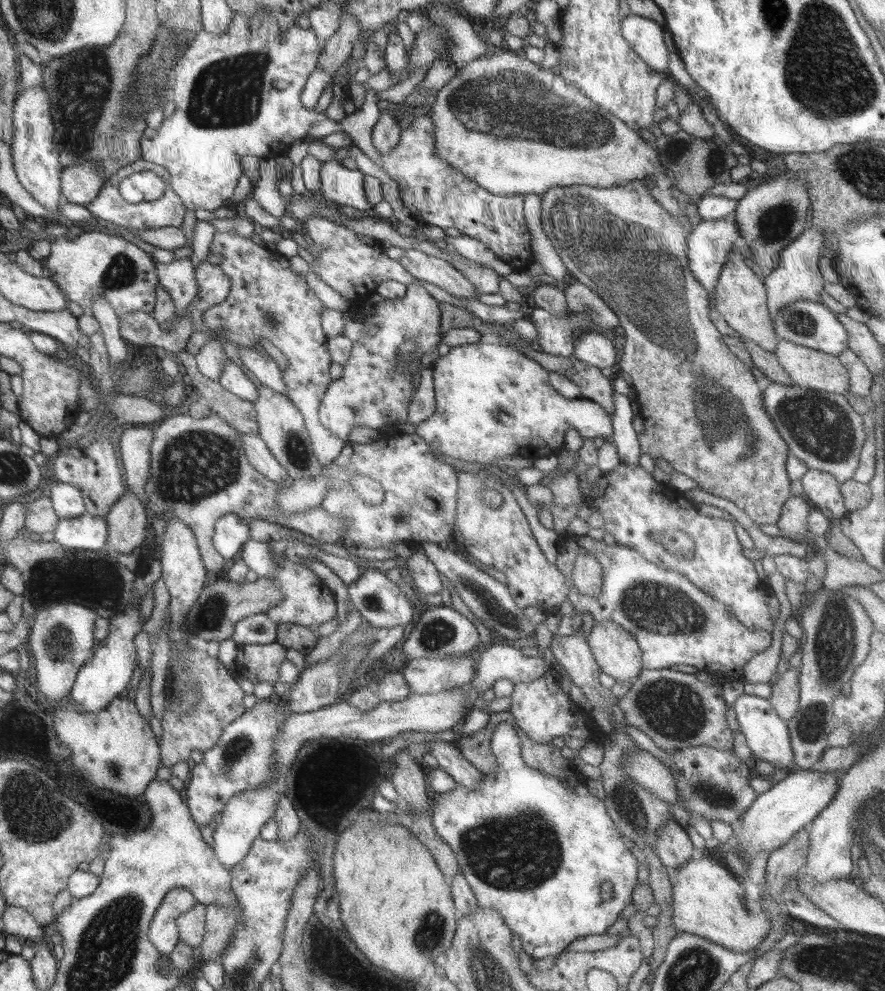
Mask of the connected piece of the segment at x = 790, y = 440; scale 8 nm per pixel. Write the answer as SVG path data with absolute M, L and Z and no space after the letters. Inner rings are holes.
M773 382L763 390L763 406L773 420L776 430L786 442L789 454L793 454L810 470L830 473L838 481L839 486L843 482L853 479L859 465L859 456L866 433L862 425L862 415L852 408L845 395Z

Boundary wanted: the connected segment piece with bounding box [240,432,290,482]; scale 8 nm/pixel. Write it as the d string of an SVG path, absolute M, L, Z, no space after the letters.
M241 433L241 443L245 450L250 464L254 466L260 474L272 480L280 482L290 480L289 474L276 457L269 451L267 444L260 438L260 435Z

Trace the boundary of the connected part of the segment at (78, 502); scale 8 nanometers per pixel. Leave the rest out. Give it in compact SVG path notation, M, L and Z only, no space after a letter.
M54 481L48 490L50 490L49 497L53 509L61 519L81 517L82 514L88 512L84 495L81 490L78 490L78 487L72 486L70 483Z

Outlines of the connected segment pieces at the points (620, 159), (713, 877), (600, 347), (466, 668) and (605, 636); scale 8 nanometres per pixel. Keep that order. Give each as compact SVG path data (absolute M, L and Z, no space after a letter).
M495 50L488 56L480 57L469 62L462 70L457 71L450 82L446 83L438 93L433 103L427 107L427 113L434 123L434 141L438 157L450 164L455 170L466 175L472 182L496 195L525 195L539 194L542 196L547 190L554 187L569 187L581 185L583 187L613 187L628 185L633 180L646 181L650 176L664 173L666 167L662 167L660 157L655 148L647 144L638 132L630 129L622 120L614 115L606 113L597 105L594 105L578 88L564 81L558 73L551 70L542 70L536 63L528 60L520 51Z
M696 854L688 862L670 872L670 878L673 884L672 924L677 931L696 934L735 953L757 950L768 936L771 922L762 905L760 906L760 900L749 902L739 877L734 876L712 855Z
M599 332L577 334L573 342L573 355L600 369L612 368L616 364L616 348L610 339Z
M437 656L416 658L404 672L404 680L412 694L436 695L451 688L470 684L474 673L474 659L466 656Z
M604 620L598 625L594 625L587 638L588 645L592 650L593 657L599 664L602 673L610 675L617 682L631 682L643 669L642 651L640 650L634 636L623 630L622 627L610 620Z

